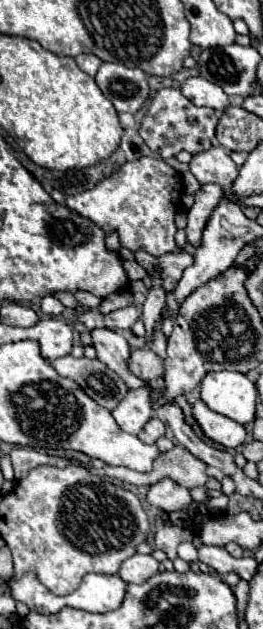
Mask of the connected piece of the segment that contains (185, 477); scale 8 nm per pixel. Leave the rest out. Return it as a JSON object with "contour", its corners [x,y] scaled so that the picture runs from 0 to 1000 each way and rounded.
{"contour":[[[662,709],[654,715],[608,722],[586,731],[586,747],[563,754],[510,750],[487,744],[433,744],[433,741],[395,741],[388,747],[395,747],[388,757],[449,760],[449,763],[510,769],[510,773],[578,773],[624,760],[646,760],[669,769],[730,779],[730,776],[776,773],[776,763],[791,760],[783,738],[768,731],[753,731],[745,725],[730,725],[692,709]]]}

